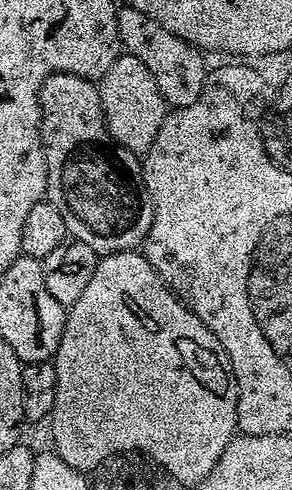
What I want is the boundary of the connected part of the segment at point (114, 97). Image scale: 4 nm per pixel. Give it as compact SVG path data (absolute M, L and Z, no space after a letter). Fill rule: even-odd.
M122 54L115 65L111 65L104 79L100 80L99 86L105 120L113 140L128 151L148 153L151 145L155 145L155 137L159 137L159 129L163 129L167 114L165 98L163 93L159 93L159 85L155 85L155 77L151 77L151 69L147 69L143 61Z

